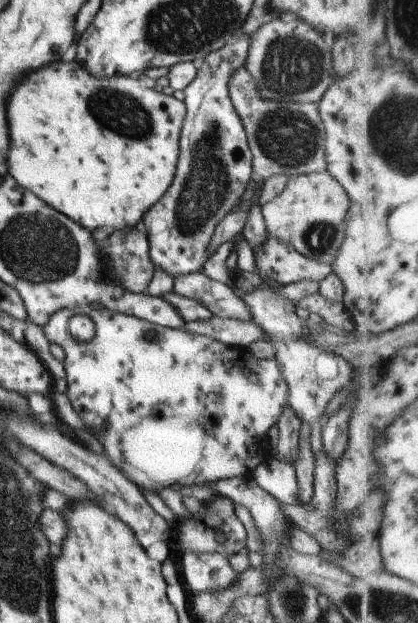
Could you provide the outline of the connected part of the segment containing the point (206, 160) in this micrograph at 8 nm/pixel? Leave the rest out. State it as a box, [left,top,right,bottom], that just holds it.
[141,34,253,278]

